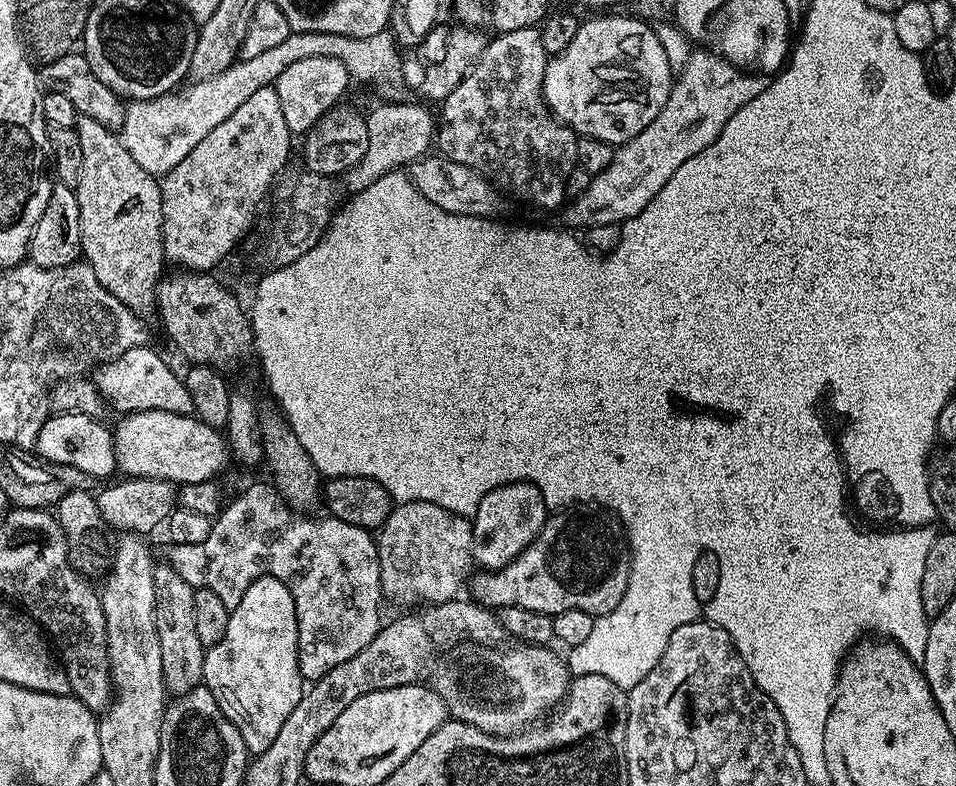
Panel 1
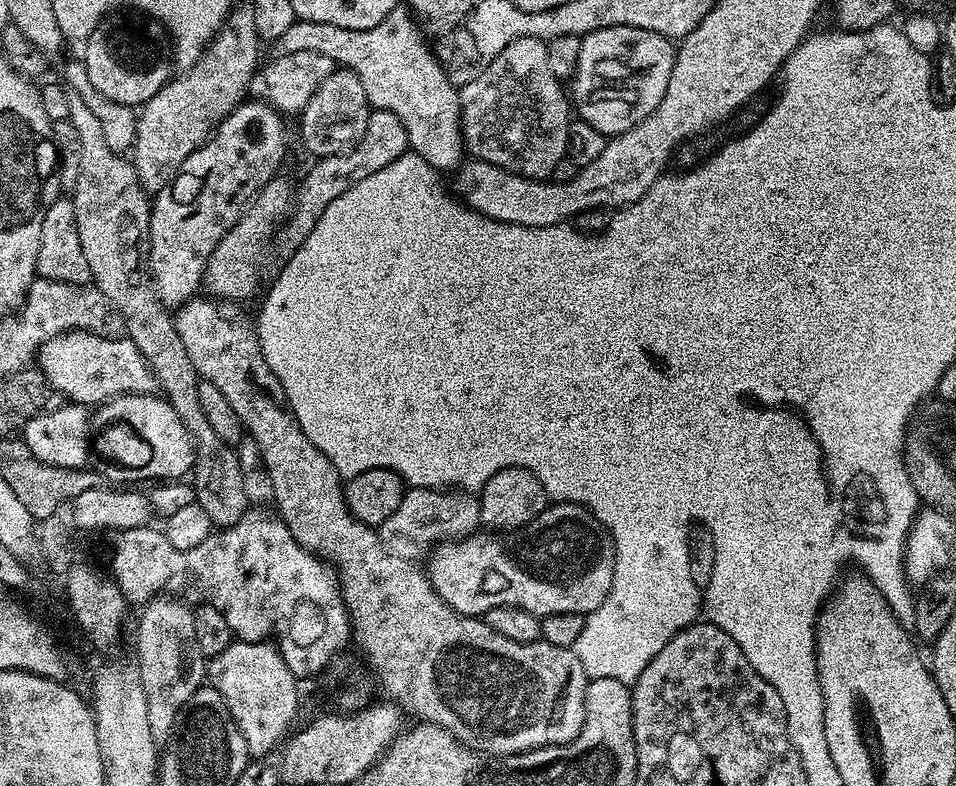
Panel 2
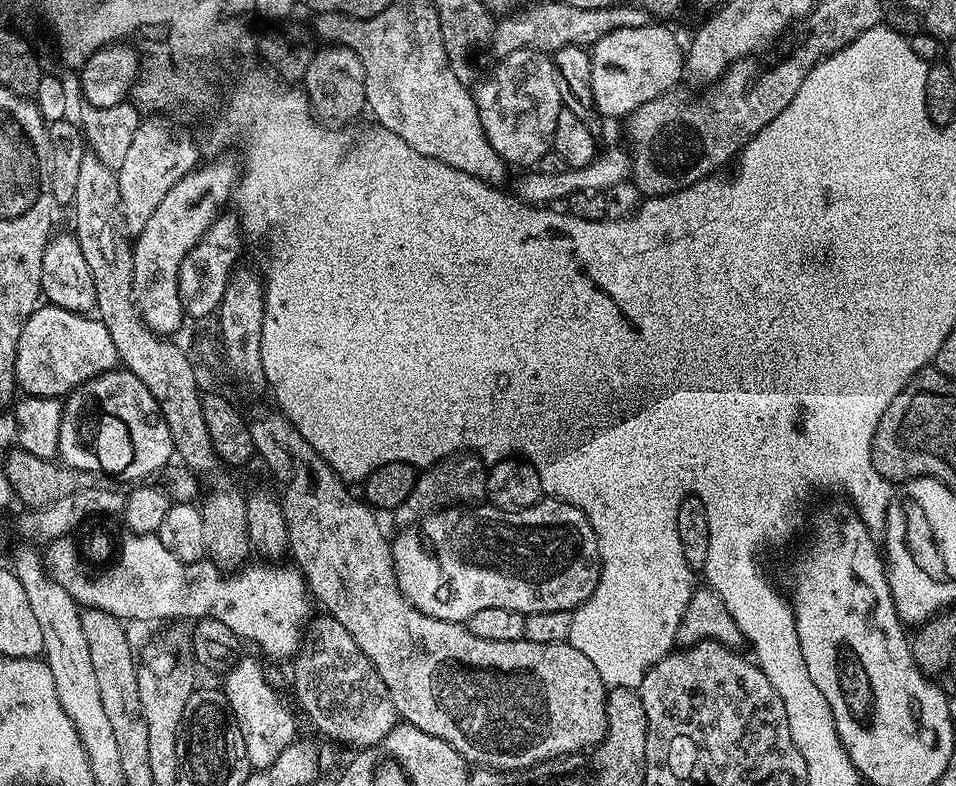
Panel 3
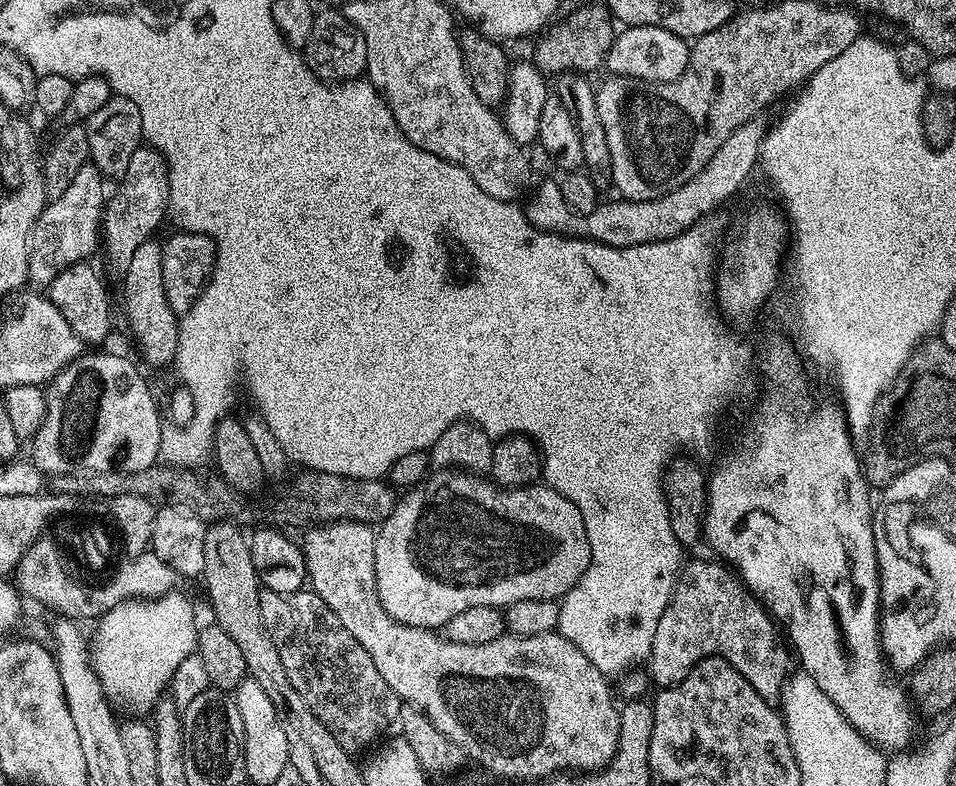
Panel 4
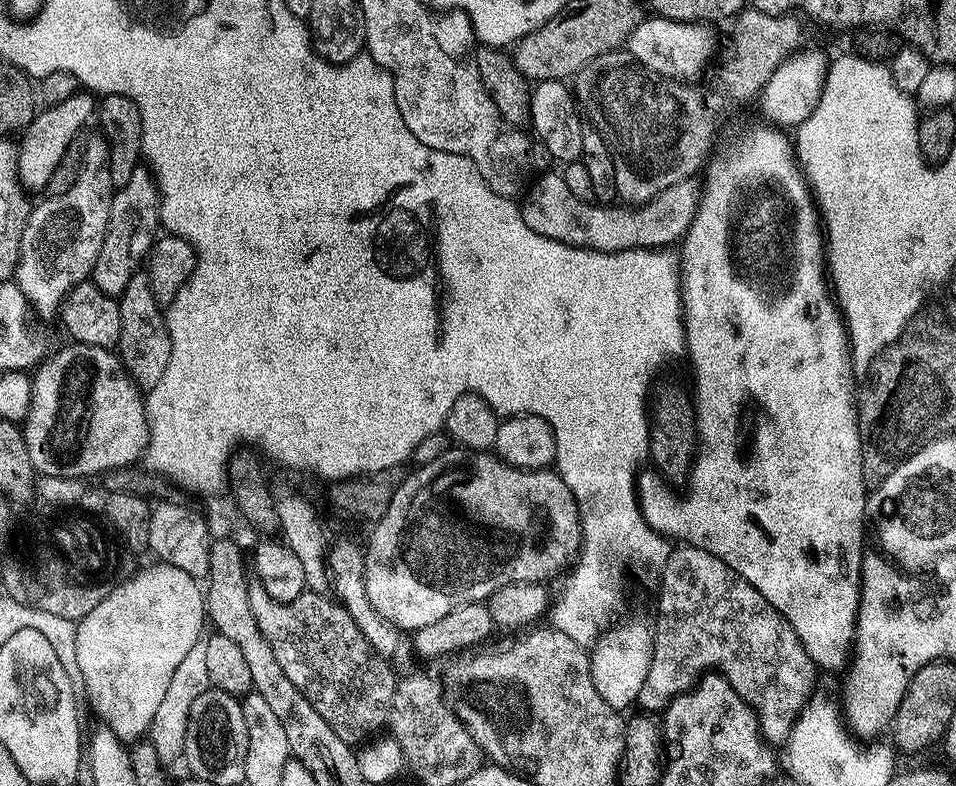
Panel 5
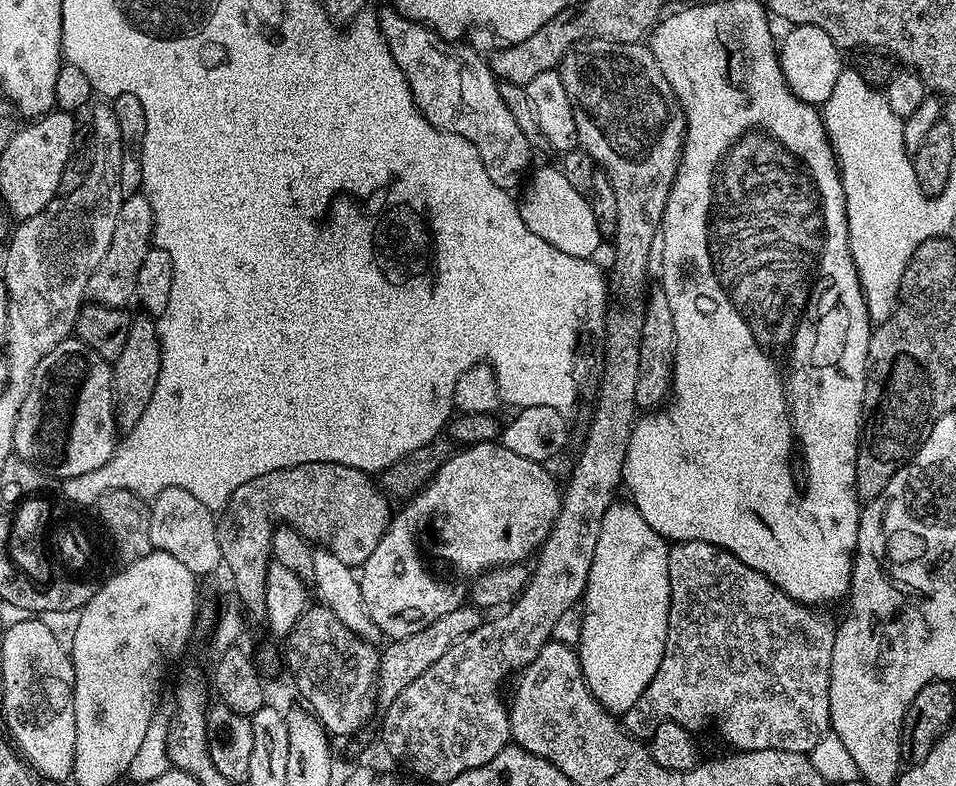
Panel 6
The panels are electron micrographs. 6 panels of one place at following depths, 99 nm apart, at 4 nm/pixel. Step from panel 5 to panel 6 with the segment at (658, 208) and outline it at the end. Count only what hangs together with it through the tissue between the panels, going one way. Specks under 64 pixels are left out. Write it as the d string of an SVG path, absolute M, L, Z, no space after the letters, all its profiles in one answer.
M559 167L540 168L534 172L531 173L532 181L524 188L524 197L519 197L518 200L522 222L526 222L530 234L538 234L538 238L550 242L554 250L570 254L570 258L587 260L595 257L602 237L592 209L592 201L585 193L570 186L569 179Z

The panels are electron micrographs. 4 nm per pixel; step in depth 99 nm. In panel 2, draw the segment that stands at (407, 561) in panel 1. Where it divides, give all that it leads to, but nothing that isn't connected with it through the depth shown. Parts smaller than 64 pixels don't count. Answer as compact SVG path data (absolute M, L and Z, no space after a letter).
M408 488L398 510L378 526L380 541L395 556L413 562L427 557L437 544L446 540L458 540L471 536L481 527L480 501L471 492L463 490L433 490L430 488Z

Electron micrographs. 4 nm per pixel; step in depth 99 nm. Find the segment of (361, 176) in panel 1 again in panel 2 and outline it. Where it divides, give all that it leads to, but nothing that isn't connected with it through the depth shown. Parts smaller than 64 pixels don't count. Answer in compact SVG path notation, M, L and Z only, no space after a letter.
M381 108L369 111L366 134L353 148L336 156L319 157L315 161L316 165L303 174L300 183L304 185L304 204L300 204L300 208L312 208L312 212L322 214L320 208L325 211L326 206L330 206L330 202L338 198L338 194L362 182L362 178L376 174L378 170L382 170L382 166L390 166L390 162L394 162L407 151L409 146L406 126L398 122L398 114L390 114Z

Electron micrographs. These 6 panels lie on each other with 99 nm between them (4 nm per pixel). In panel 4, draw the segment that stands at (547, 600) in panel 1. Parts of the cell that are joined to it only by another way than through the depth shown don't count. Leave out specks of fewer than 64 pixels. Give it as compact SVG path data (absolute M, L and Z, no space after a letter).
M455 468L433 471L425 476L424 481L418 487L407 489L397 499L390 518L386 518L384 523L379 525L374 546L376 589L386 614L390 614L390 618L394 618L406 626L429 630L443 629L444 624L450 622L450 618L454 618L454 614L462 614L462 610L466 610L470 606L494 606L503 610L509 604L523 600L559 601L579 582L582 574L586 574L591 561L590 538L586 538L586 522L582 522L582 514L578 510L578 506L574 506L574 502L570 502L570 498L566 498L558 490L548 487L543 482L527 484L524 488L503 488L491 478Z

